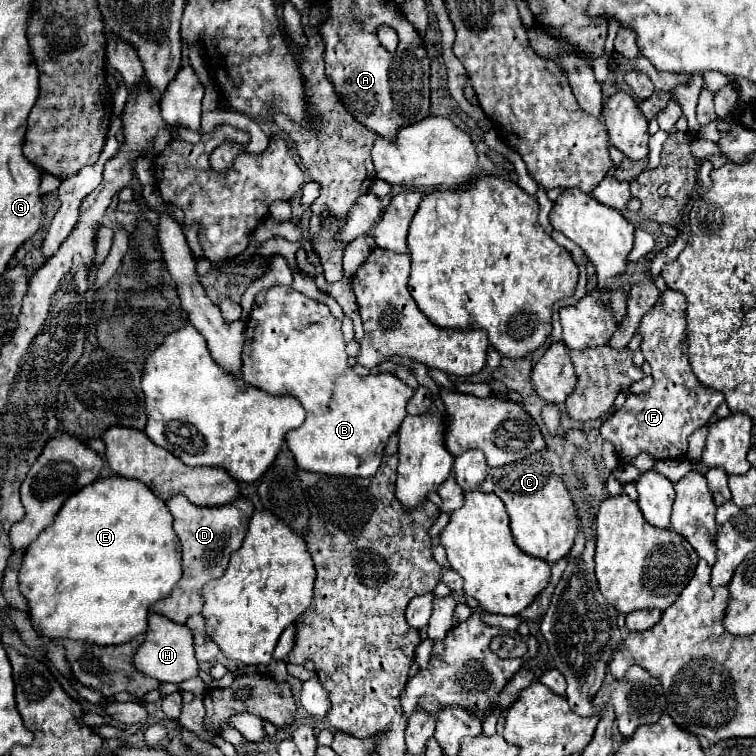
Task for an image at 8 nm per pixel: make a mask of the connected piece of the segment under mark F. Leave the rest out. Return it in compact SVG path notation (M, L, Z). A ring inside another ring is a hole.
M667 288L657 304L641 318L639 322L639 328L637 332L641 334L641 352L645 356L645 360L649 362L651 370L653 370L653 388L645 394L627 394L627 400L625 404L615 412L611 414L599 428L599 434L603 440L609 440L615 450L617 450L617 456L621 460L623 466L629 466L631 460L641 454L641 452L647 452L651 454L655 460L675 460L675 458L683 458L687 454L687 438L697 430L701 428L703 424L707 424L707 420L713 416L713 412L717 410L717 406L723 402L723 394L713 390L713 388L707 388L703 386L697 376L693 374L691 370L691 364L689 364L689 354L687 354L687 300L685 300L685 294L683 292L677 292L677 290L671 290Z

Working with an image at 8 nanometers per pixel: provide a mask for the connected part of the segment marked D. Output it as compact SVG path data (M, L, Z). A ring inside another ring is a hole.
M177 494L167 502L167 506L173 514L173 530L179 536L183 548L183 578L173 588L169 598L153 604L153 612L169 616L177 624L185 624L189 616L199 614L203 608L203 586L219 578L229 564L229 556L241 548L247 532L247 522L253 514L253 504L247 498L239 498L233 504L201 508L191 504L185 496Z

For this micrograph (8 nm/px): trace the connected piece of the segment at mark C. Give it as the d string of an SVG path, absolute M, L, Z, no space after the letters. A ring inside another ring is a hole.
M543 448L523 460L493 468L491 478L495 482L495 494L503 500L509 512L515 544L523 552L551 564L561 560L571 550L575 536L583 530L583 524L571 490L563 482L559 454L551 448Z

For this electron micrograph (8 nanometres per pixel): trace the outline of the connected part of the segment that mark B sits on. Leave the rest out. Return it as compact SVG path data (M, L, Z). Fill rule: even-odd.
M287 286L269 288L255 298L255 306L245 324L245 346L243 346L243 368L241 368L243 380L261 390L269 390L269 394L289 392L303 404L303 408L307 410L305 422L299 428L287 432L285 436L289 450L293 452L297 464L303 470L331 474L331 476L337 474L337 476L369 478L377 472L381 464L389 436L393 436L399 430L401 422L407 416L407 402L413 396L413 388L393 374L357 376L353 370L347 368L349 364L347 364L341 322L331 316L325 304L305 298L301 292L295 292L293 288ZM311 324L319 324L319 328L311 332Z

